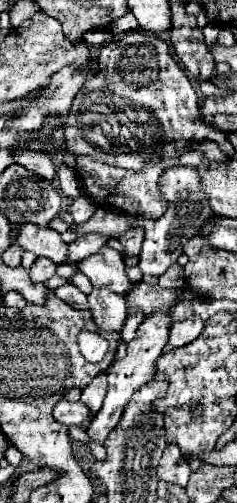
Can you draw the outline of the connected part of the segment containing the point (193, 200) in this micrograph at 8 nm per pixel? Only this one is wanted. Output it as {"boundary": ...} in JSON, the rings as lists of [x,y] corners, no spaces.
{"boundary":[[[173,166],[163,172],[159,178],[165,200],[171,202],[167,212],[159,220],[143,220],[141,226],[145,230],[143,248],[139,254],[139,268],[145,274],[161,276],[165,270],[177,262],[177,256],[183,252],[183,244],[197,234],[201,224],[213,216],[205,192],[199,188],[199,174],[191,166]]]}

